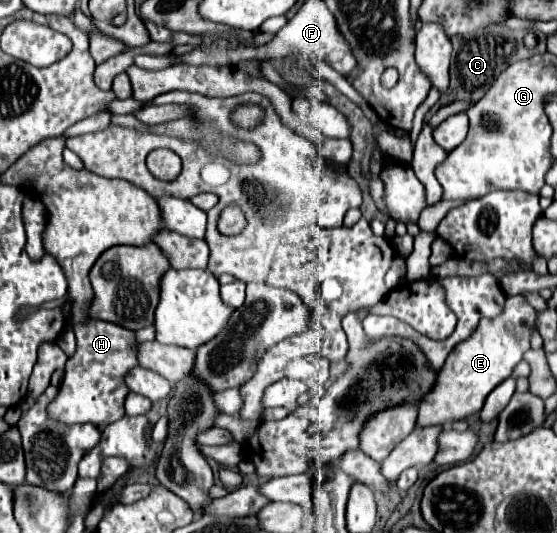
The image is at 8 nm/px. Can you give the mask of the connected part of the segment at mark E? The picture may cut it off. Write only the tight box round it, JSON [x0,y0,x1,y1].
[418,295,536,425]

